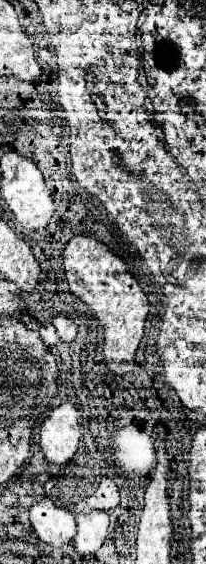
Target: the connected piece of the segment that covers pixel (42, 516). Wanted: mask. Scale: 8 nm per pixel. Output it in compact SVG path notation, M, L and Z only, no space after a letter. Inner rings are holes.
M40 499L30 507L30 523L40 541L60 547L74 539L76 535L76 521L74 513L56 507L50 499Z

